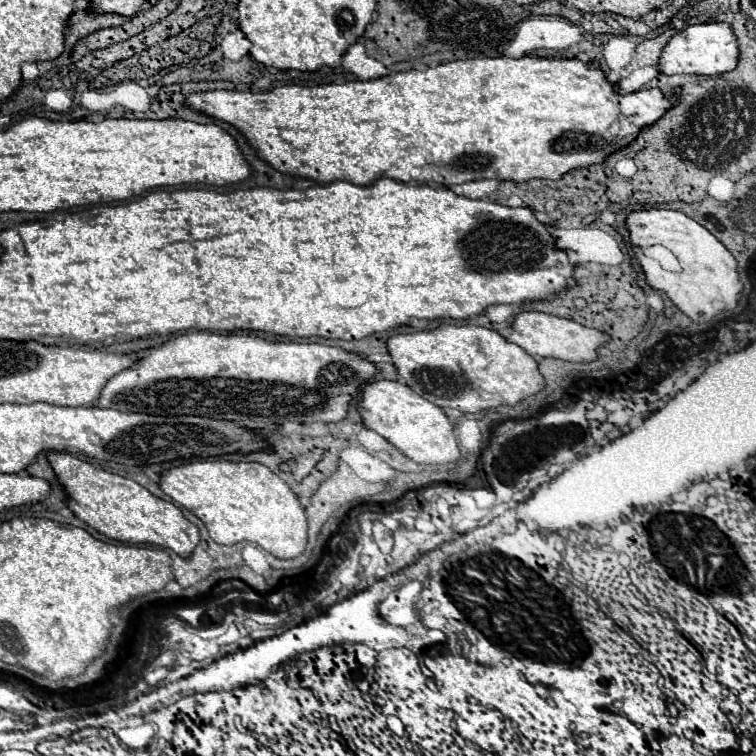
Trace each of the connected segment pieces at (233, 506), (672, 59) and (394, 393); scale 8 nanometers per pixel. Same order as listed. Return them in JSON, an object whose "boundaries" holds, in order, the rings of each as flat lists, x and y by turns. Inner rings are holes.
{"boundaries":[[[196,458,172,466,160,476,160,490,198,516,218,544,254,542,276,558,294,558,306,548,306,514,290,486,258,462]],[[712,22,712,24,688,26,686,30,672,36,658,58,658,70,666,76,672,74,720,76,724,72,730,72,736,66,736,62,738,62,738,42,730,26,724,22]],[[374,380,362,386,362,394,358,396,358,414,362,416,362,422,366,428,378,432,384,436,390,444,394,444,404,456,418,464,446,464,460,458,460,450,456,446,456,438,452,432,452,424,448,422,442,408,434,406,432,402,424,400,420,394,410,390,408,386,394,382,394,380]]]}

